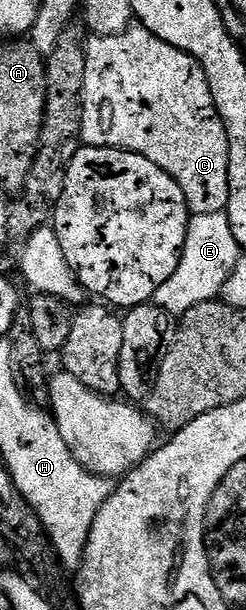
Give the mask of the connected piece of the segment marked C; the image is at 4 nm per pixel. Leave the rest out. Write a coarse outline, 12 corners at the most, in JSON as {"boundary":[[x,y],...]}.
{"boundary":[[86,41],[80,141],[143,155],[190,215],[229,204],[229,131],[190,54]]}

